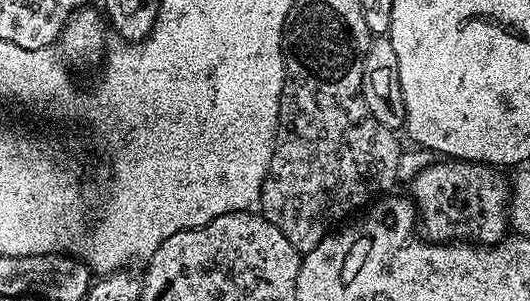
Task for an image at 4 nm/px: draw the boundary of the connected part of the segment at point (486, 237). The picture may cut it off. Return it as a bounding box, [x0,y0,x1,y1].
[409,159,511,244]

